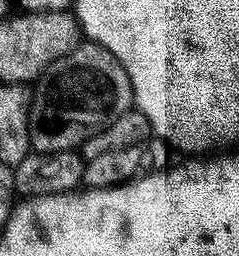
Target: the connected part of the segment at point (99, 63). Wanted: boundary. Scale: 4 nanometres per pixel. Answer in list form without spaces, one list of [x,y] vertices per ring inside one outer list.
[[[93,42],[79,43],[77,48],[46,69],[33,88],[30,101],[30,147],[36,152],[68,152],[77,149],[88,137],[95,136],[116,118],[120,118],[120,114],[131,111],[134,104],[130,75],[110,51]]]

